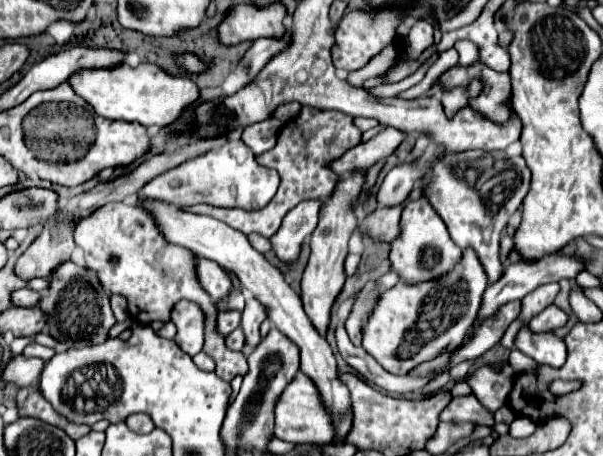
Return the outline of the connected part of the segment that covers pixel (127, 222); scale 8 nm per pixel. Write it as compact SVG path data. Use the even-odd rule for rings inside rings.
M111 203L105 205L105 209L99 209L93 213L93 217L87 217L79 221L75 227L75 243L84 251L87 269L91 269L101 287L107 293L117 293L127 299L129 315L133 315L133 321L139 321L143 325L149 325L153 321L171 321L173 307L181 301L195 301L203 315L205 315L205 345L203 351L207 351L215 363L215 373L223 381L231 381L233 377L247 375L247 359L241 351L231 351L225 345L225 337L217 333L217 313L219 307L211 297L203 291L199 279L195 277L195 263L197 255L189 249L183 249L179 245L171 245L157 221L147 213L141 205L131 203ZM137 313L145 313L139 317Z

